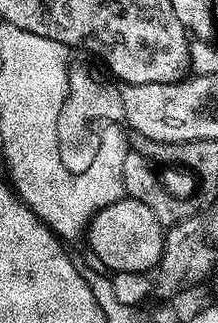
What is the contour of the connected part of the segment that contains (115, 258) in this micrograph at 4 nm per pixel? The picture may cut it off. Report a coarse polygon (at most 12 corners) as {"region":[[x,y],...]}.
{"region":[[126,196],[89,221],[90,252],[113,274],[160,263],[165,230]]}

